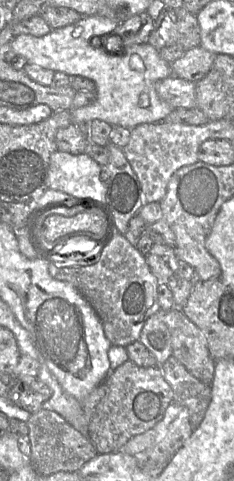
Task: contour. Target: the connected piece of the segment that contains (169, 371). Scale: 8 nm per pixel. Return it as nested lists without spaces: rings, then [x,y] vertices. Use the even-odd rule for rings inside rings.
[[[170,356],[160,369],[172,389],[173,402],[188,409],[190,424],[195,430],[203,421],[211,402],[211,385],[191,375],[173,356]]]

